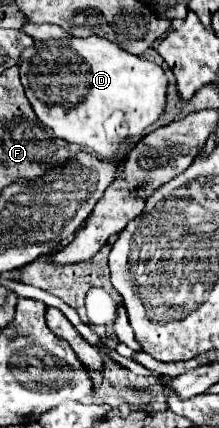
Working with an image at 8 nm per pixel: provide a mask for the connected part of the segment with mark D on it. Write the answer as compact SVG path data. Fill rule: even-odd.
M91 35L87 39L49 39L35 41L33 47L25 49L19 59L19 75L25 95L37 115L37 119L51 127L55 137L65 139L95 151L99 157L113 157L123 141L141 135L151 123L155 123L165 109L167 77L165 71L137 55L131 55L115 43Z

